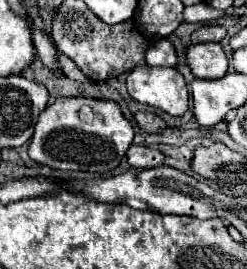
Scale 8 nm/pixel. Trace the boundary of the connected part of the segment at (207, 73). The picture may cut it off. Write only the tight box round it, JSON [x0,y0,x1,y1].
[187,43,227,79]

